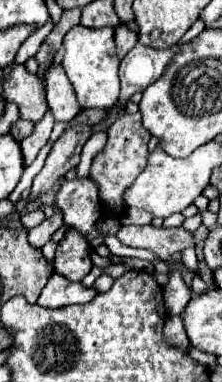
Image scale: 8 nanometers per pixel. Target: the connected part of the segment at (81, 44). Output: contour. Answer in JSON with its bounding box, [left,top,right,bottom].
[63,25,119,109]

